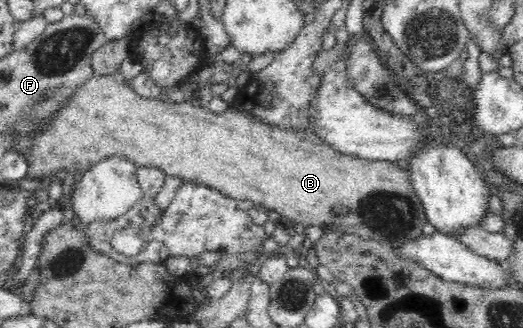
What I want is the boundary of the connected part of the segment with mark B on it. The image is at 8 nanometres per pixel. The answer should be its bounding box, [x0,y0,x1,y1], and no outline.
[26,74,429,248]

